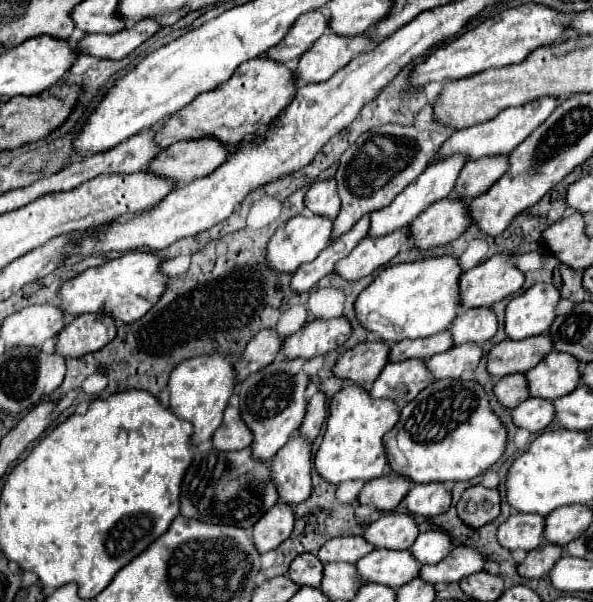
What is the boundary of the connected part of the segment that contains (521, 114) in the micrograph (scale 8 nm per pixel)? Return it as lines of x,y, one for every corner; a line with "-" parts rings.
542,98
542,100
534,100
526,106
518,106
518,108
506,108
502,110
498,116
494,116
492,120
462,128
458,132
454,132
438,150
438,154
430,160
430,164
444,160
452,154
464,154
468,160
478,160
478,158
486,158
486,156
508,156
526,136
530,136
530,132
534,132
534,128
538,128
548,116
550,112
560,104
558,98

